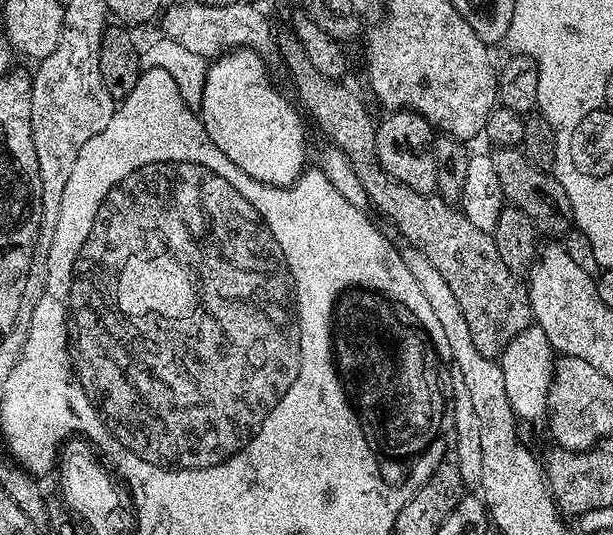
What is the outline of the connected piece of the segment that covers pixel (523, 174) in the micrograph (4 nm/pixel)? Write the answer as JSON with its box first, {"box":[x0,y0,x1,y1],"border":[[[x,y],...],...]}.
{"box":[492,148,573,239],"border":[[[498,148],[496,152],[492,154],[495,175],[499,179],[499,187],[506,202],[519,207],[538,234],[545,236],[546,233],[549,236],[546,238],[557,239],[568,233],[573,225],[573,212],[571,203],[563,187],[557,182],[556,176],[552,172],[535,167],[535,163],[531,163],[531,159],[527,159],[527,155],[520,148]]]}

